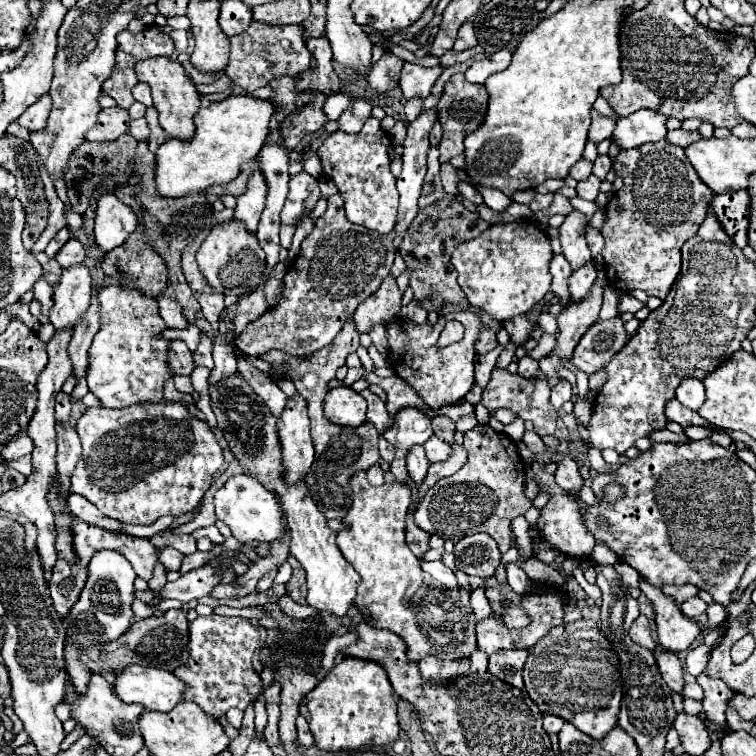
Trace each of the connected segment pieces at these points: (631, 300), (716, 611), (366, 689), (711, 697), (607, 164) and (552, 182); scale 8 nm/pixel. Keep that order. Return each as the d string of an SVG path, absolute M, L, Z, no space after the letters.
M624 294L624 296L620 296L620 302L618 302L618 312L622 314L622 312L638 312L640 308L642 308L644 304L642 302L638 302L634 296L630 296L630 294Z
M714 602L708 606L708 610L706 610L706 624L708 626L720 626L724 622L724 618L726 618L726 610L722 604Z
M346 656L340 664L336 664L324 680L320 680L318 686L304 696L302 708L316 748L322 752L386 746L394 742L400 732L394 690L386 678L386 672L380 664L354 656Z
M700 674L696 678L696 682L702 686L704 690L704 700L702 700L702 706L704 706L704 714L708 716L708 720L724 730L726 726L726 708L728 708L728 698L732 698L732 690L728 690L728 686L724 686L724 682L720 680L714 680L714 678L708 678L706 674Z
M598 156L596 162L594 162L594 172L592 172L592 174L598 176L598 178L604 182L610 168L612 168L612 160L610 160L608 156Z
M548 179L536 188L537 193L547 194L556 193L560 188L565 185L564 179Z

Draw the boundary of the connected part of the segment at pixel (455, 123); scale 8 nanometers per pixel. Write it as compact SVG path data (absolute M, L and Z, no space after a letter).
M454 74L446 86L444 86L444 94L438 102L438 122L442 124L442 140L438 144L440 148L440 162L448 162L452 156L458 156L464 152L464 136L470 130L476 130L476 126L480 126L480 122L484 120L486 114L486 106L488 106L488 94L484 86L476 86L470 84L464 74Z

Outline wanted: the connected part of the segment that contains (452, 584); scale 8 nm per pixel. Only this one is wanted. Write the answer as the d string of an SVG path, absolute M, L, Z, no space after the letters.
M422 562L422 570L432 574L432 578L436 578L448 590L460 590L456 574L444 562Z

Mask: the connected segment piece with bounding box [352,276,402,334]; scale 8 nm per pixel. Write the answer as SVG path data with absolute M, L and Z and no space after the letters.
M394 276L384 278L384 286L380 286L380 290L376 290L368 302L362 302L360 310L356 310L352 318L358 334L368 334L376 324L386 326L386 322L394 322L394 316L400 320L400 300L402 294L396 286Z

